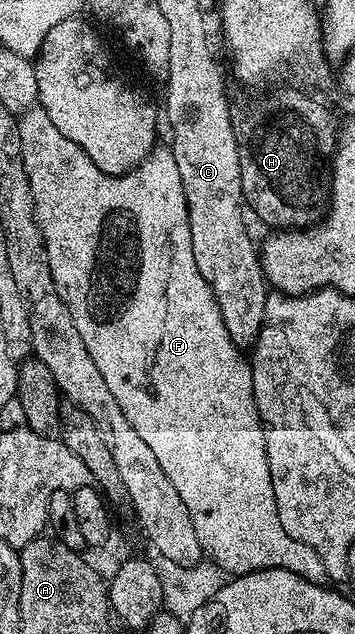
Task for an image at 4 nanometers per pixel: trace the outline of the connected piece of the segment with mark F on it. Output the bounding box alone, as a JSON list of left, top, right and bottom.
[17,106,326,584]

